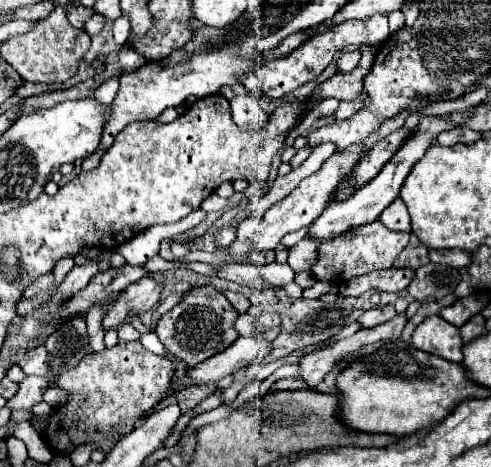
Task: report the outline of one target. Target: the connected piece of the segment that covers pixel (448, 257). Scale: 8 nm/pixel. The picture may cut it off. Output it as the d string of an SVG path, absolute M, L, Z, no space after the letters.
M445 249L445 251L429 251L429 259L433 263L445 263L451 267L465 267L467 263L471 263L471 253L461 251L461 249Z

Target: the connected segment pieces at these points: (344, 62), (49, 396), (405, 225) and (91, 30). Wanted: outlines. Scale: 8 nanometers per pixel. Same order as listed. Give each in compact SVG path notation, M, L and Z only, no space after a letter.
M361 49L355 55L341 55L341 59L339 59L339 71L351 71L351 69L355 69L359 59L361 59Z
M51 385L51 387L45 391L45 397L43 397L43 401L49 403L51 407L63 403L63 399L65 399L65 393L63 393L59 387L55 387L55 385Z
M399 197L379 215L379 221L391 231L411 231L407 207L403 205L403 201Z
M95 13L89 21L85 21L83 29L93 37L93 35L97 35L97 33L103 29L103 21L105 21L105 17L101 17L99 13Z

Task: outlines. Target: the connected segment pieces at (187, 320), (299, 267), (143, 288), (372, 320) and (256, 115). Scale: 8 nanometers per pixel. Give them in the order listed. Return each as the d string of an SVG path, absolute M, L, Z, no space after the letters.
M203 285L187 291L181 303L177 303L157 321L155 333L169 353L193 367L211 359L215 353L221 353L239 337L235 329L237 317L239 313L229 303L229 299L225 299L225 295L217 293L211 285Z
M305 235L299 243L295 243L289 249L289 265L293 267L295 273L299 271L309 271L311 265L317 261L317 245L311 241L311 235Z
M143 277L143 281L131 283L121 297L107 309L103 319L103 329L117 329L121 321L129 321L131 313L143 313L159 303L163 283L153 277Z
M383 305L383 307L371 307L369 311L365 311L361 317L359 317L359 323L361 327L375 327L379 323L385 323L389 319L393 319L397 315L395 307L393 305Z
M235 95L231 101L231 113L239 129L245 131L257 131L265 125L267 113L259 107L257 99L253 95Z

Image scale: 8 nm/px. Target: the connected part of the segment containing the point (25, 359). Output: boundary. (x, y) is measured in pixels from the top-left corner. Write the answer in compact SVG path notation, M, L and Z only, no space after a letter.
M41 345L37 349L27 351L21 359L19 359L19 367L23 369L25 375L45 375L47 373L47 349Z

